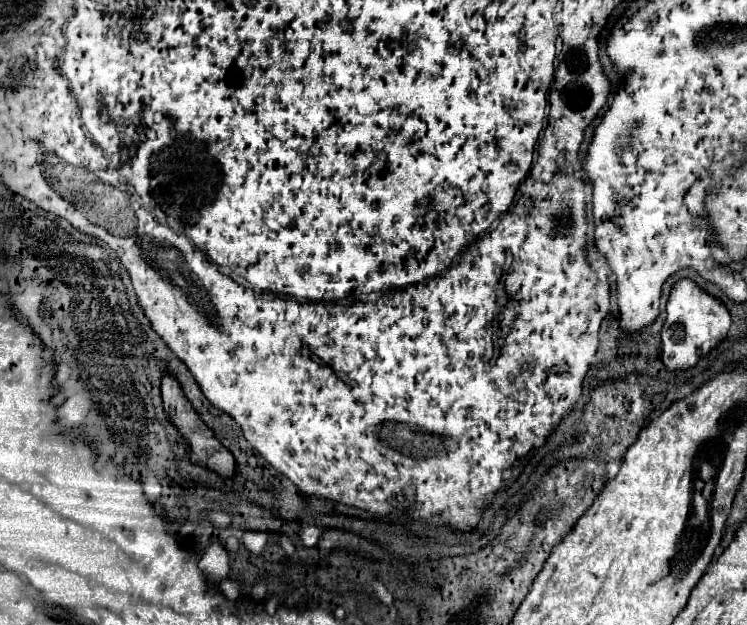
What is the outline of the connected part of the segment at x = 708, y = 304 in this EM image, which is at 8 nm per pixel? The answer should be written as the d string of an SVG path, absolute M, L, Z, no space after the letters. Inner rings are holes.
M682 278L672 286L668 298L668 316L662 326L662 360L668 370L692 368L706 352L712 350L730 328L730 312L726 304L700 288L694 280Z

